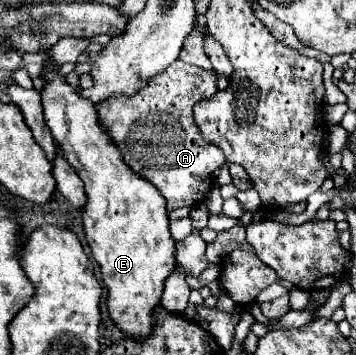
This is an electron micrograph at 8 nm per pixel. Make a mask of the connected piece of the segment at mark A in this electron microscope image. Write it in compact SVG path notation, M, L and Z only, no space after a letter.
M175 60L163 74L153 76L151 82L135 96L131 96L127 100L123 100L123 98L107 100L107 102L99 104L99 108L97 108L101 128L107 132L111 142L117 144L117 148L121 150L123 162L127 162L135 174L149 180L163 194L163 198L167 200L167 212L171 212L175 208L183 208L183 206L191 208L197 202L203 202L207 192L213 186L213 172L225 164L223 152L219 148L207 144L207 140L203 140L199 136L195 122L191 122L191 108L197 102L213 96L217 90L219 88L217 88L215 72L207 72L207 70L195 68L191 64L183 64L181 60Z

